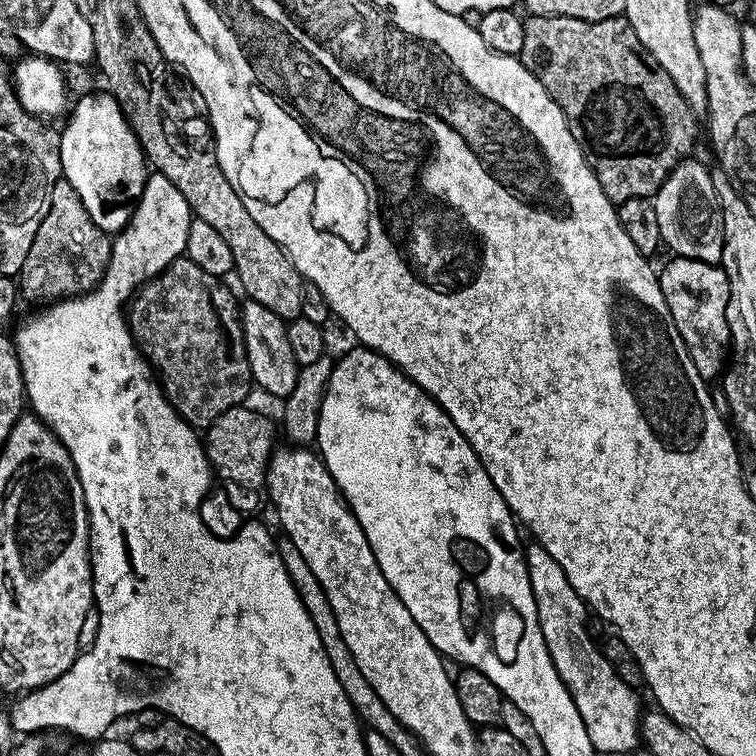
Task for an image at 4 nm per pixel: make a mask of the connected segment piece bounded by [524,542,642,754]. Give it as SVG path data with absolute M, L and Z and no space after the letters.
M535 542L527 545L524 561L530 578L532 593L536 599L536 609L540 619L540 629L548 647L552 664L558 670L566 690L574 698L574 706L578 706L578 714L582 714L582 722L586 722L586 730L590 734L590 742L597 753L628 752L635 753L640 738L640 717L642 707L637 689L631 688L616 674L612 661L604 655L601 645L592 641L588 633L589 609L583 598L570 586L562 566L550 558L550 554Z

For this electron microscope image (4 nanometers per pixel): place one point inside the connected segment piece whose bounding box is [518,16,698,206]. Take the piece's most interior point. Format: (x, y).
(624, 110)

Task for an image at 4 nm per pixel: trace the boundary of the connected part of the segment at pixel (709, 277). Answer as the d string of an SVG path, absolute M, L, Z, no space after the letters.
M677 256L669 261L658 272L662 298L666 298L670 318L674 318L678 334L682 334L682 342L686 342L694 370L698 370L703 380L712 382L716 375L717 379L725 371L732 343L732 331L728 325L728 275L720 264L698 262L685 256Z

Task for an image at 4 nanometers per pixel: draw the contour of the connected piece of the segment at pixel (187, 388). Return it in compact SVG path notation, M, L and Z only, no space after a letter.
M186 258L170 262L166 270L140 285L127 309L126 319L141 353L158 373L165 396L187 424L197 430L203 429L226 410L241 407L247 401L244 399L248 391L253 391L254 381L244 345L244 326L240 322L238 300L236 304L221 277L206 274L206 270L194 266L194 262Z

